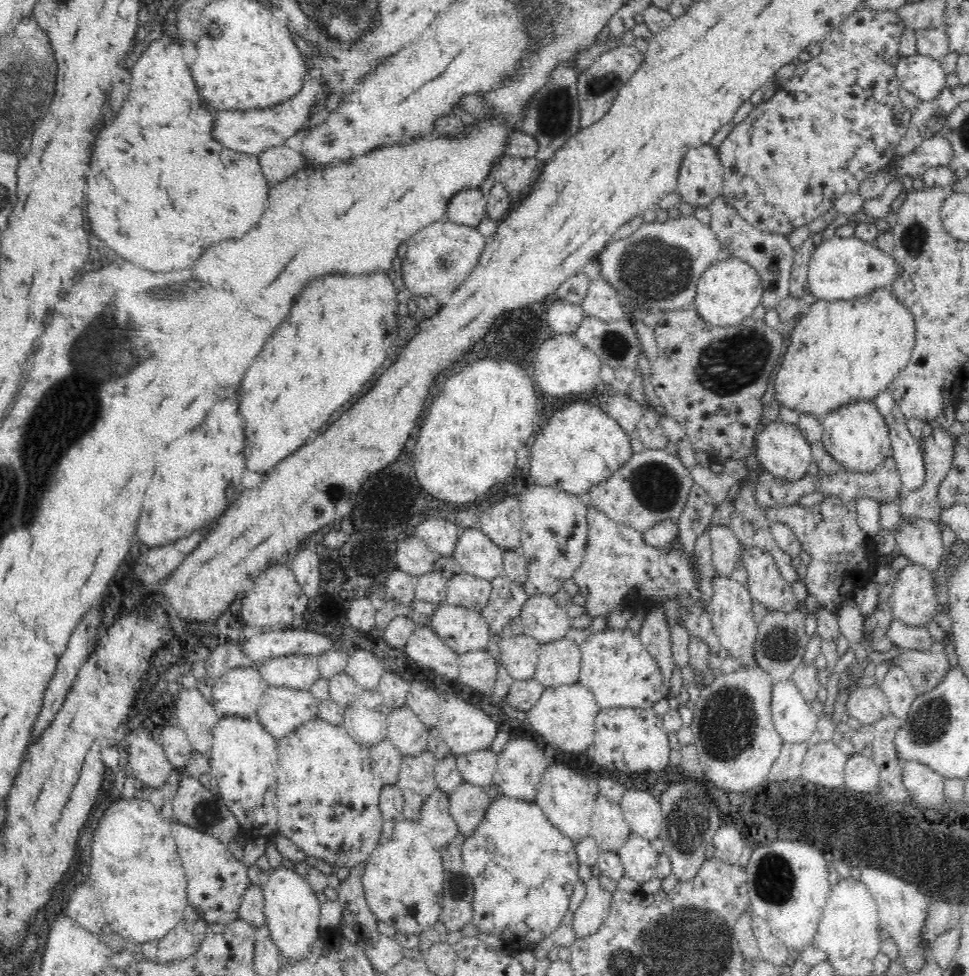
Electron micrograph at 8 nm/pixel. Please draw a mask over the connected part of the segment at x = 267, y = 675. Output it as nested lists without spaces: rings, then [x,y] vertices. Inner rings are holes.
[[[301,654],[272,658],[260,666],[260,674],[268,684],[306,690],[320,678],[318,670],[316,656]]]

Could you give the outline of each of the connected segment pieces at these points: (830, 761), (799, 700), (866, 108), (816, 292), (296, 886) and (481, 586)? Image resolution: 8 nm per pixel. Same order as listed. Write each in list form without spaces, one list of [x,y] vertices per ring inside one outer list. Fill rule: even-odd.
[[[832,740],[813,742],[802,762],[801,777],[826,788],[838,788],[845,783],[846,756]]]
[[[791,679],[776,680],[771,687],[771,718],[784,744],[804,746],[813,740],[818,717]]]
[[[859,7],[849,17],[844,18],[836,29],[820,43],[821,53],[818,58],[810,58],[809,61],[802,62],[802,66],[798,65],[794,69],[794,74],[779,87],[774,88],[765,97],[764,102],[752,108],[752,112],[736,125],[734,130],[728,134],[725,140],[718,146],[718,156],[722,161],[724,169],[723,194],[724,200],[737,210],[737,213],[750,225],[756,227],[758,231],[768,233],[778,233],[788,236],[794,232],[794,228],[804,226],[812,222],[817,216],[823,215],[833,207],[835,200],[838,200],[845,192],[858,192],[861,182],[869,176],[870,173],[876,172],[884,168],[894,159],[894,150],[902,140],[905,132],[909,128],[911,121],[911,111],[903,106],[898,98],[898,90],[900,90],[899,82],[896,82],[896,76],[890,78],[890,70],[886,70],[888,60],[899,60],[899,41],[902,32],[904,32],[904,20],[894,11],[879,11],[876,9]],[[868,64],[876,64],[870,68],[878,68],[882,74],[870,74]]]
[[[834,236],[818,245],[811,255],[805,273],[809,283],[808,291],[816,299],[843,301],[857,296],[870,294],[886,284],[892,286],[894,278],[901,272],[900,265],[891,253],[883,251],[874,241],[863,240],[856,236]]]
[[[280,867],[272,870],[262,892],[264,893],[265,924],[275,946],[284,955],[285,960],[306,960],[312,944],[322,935],[319,915],[321,903],[316,897],[316,892],[300,874],[291,868]]]
[[[461,572],[450,577],[446,583],[444,603],[482,611],[489,602],[491,593],[489,580]]]

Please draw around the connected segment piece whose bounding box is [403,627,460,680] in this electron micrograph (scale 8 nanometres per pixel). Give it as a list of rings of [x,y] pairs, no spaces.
[[[430,627],[416,628],[408,638],[403,650],[412,662],[416,662],[421,668],[431,668],[433,674],[440,674],[440,676],[446,676],[446,678],[452,678],[452,680],[456,680],[459,676],[460,654],[446,645],[446,643],[438,637],[438,634],[435,634],[434,629]]]

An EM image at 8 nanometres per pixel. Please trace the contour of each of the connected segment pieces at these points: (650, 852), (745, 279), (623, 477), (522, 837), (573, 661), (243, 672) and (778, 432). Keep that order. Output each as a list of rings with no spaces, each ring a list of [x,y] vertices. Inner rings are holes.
[[[631,832],[627,842],[616,853],[622,861],[625,876],[643,884],[655,877],[658,853],[647,839]]]
[[[724,255],[698,278],[694,308],[705,322],[729,328],[750,317],[761,300],[762,277],[758,271],[739,258]]]
[[[644,448],[634,453],[614,476],[592,487],[584,499],[589,508],[596,508],[613,521],[643,533],[662,520],[678,521],[686,508],[692,484],[695,483],[689,469],[679,456],[669,454],[665,449]]]
[[[498,796],[496,800],[492,800],[474,838],[478,838],[474,842],[482,842],[478,844],[482,848],[460,848],[463,870],[466,870],[464,875],[474,887],[471,920],[473,925],[480,933],[485,933],[494,940],[518,943],[522,938],[526,938],[526,942],[547,941],[552,932],[560,926],[564,914],[568,912],[570,895],[574,886],[581,880],[575,852],[576,844],[564,834],[560,834],[556,826],[550,824],[550,820],[544,816],[538,804],[506,796]]]
[[[568,638],[540,644],[534,677],[545,687],[558,687],[578,682],[581,650]]]
[[[234,668],[214,684],[214,702],[220,714],[244,716],[260,700],[262,676],[252,668]]]
[[[775,420],[767,424],[754,440],[754,458],[762,463],[765,471],[774,477],[788,481],[801,479],[812,463],[811,444],[806,441],[802,429],[797,424]]]

